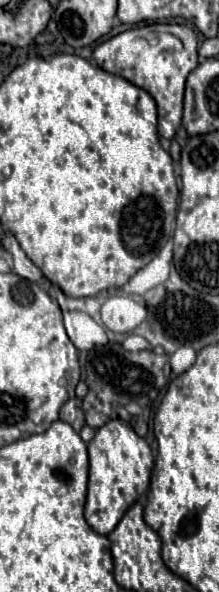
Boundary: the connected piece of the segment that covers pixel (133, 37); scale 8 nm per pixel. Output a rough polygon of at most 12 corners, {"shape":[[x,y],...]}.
{"shape":[[149,24],[101,42],[103,70],[155,98],[159,134],[181,126],[197,34]]}

